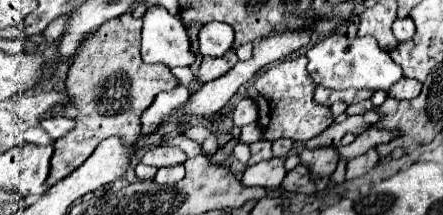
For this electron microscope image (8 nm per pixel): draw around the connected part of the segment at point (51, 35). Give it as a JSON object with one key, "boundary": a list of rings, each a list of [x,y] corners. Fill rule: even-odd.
{"boundary":[[[60,16],[60,18],[52,20],[48,24],[48,28],[42,32],[42,36],[46,38],[46,42],[56,42],[62,36],[62,32],[64,32],[64,24],[66,24],[66,16]]]}

